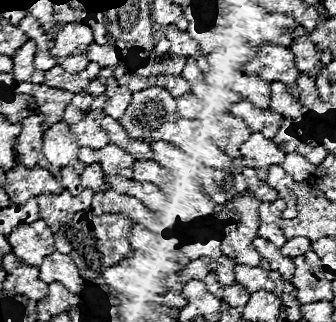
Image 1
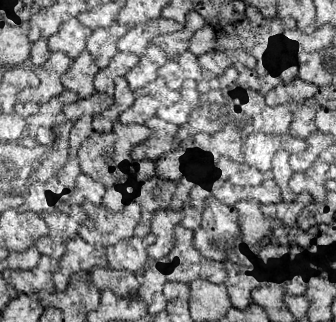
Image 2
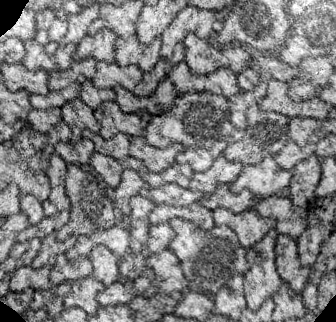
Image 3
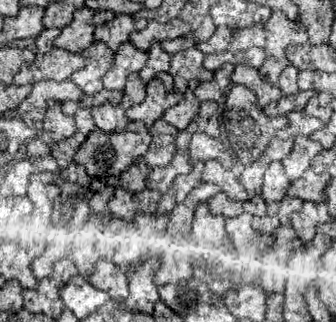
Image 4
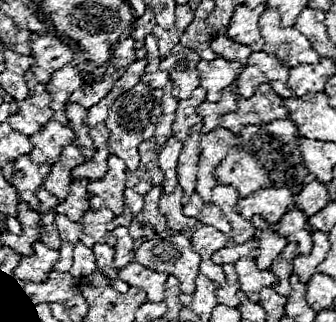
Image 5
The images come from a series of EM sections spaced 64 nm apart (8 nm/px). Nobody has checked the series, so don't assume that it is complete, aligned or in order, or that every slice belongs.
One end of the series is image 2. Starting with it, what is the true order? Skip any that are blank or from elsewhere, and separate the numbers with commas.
2, 1, 5, 3, 4

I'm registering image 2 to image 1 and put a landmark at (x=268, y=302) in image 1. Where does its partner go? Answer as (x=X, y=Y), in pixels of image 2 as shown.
(x=333, y=112)

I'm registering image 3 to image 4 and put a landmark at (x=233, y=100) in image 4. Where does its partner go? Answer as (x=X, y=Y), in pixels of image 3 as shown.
(x=79, y=177)

